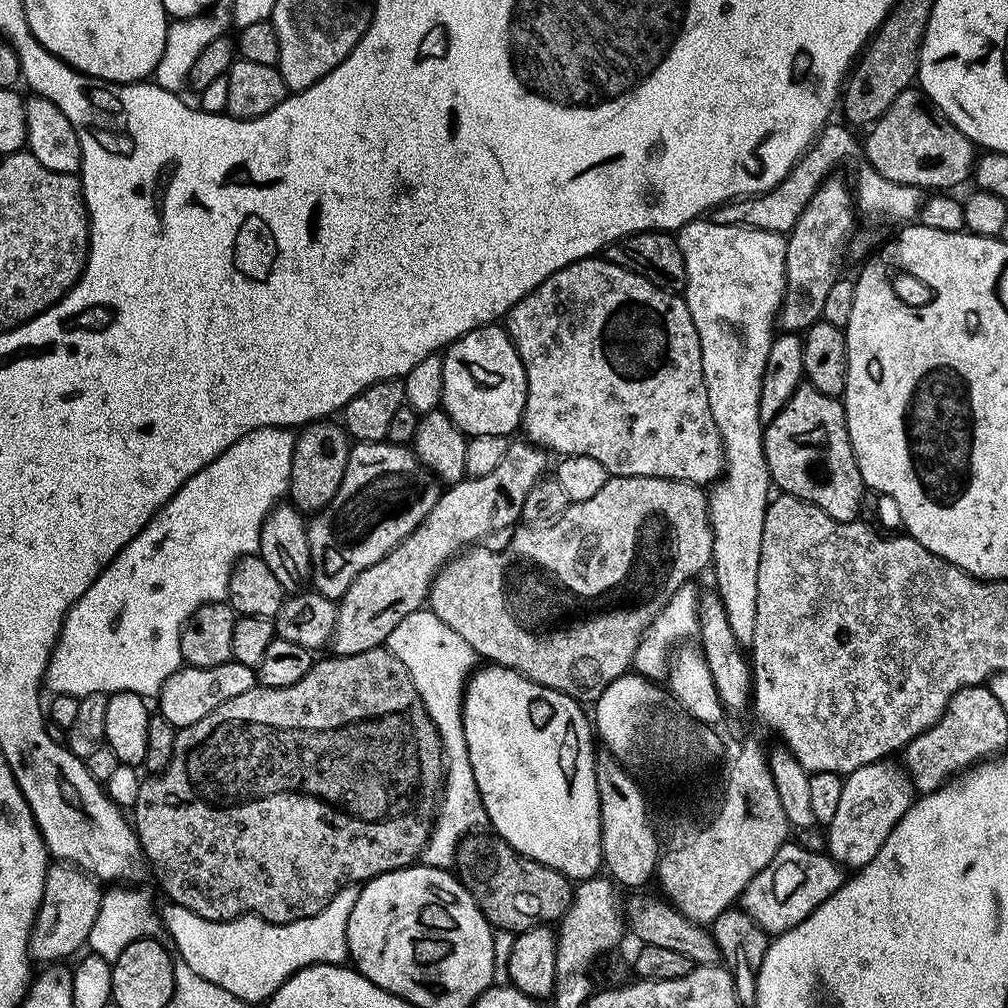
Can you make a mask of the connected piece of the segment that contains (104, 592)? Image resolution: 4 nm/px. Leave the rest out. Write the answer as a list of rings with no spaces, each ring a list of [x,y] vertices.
[[[259,428],[248,433],[238,442],[231,444],[222,455],[214,458],[214,462],[210,462],[205,468],[198,470],[198,474],[191,476],[160,507],[160,511],[153,516],[152,521],[104,567],[102,574],[90,586],[90,590],[86,590],[86,594],[82,594],[82,598],[78,598],[78,602],[73,604],[70,611],[68,611],[64,619],[64,629],[60,631],[60,638],[56,641],[56,648],[52,651],[52,657],[48,663],[48,671],[46,673],[47,691],[49,688],[52,694],[60,693],[77,698],[93,694],[94,691],[102,691],[109,694],[113,692],[136,692],[145,698],[155,697],[166,682],[166,678],[170,678],[170,674],[174,674],[182,667],[180,635],[184,625],[188,623],[188,619],[204,604],[218,604],[227,601],[232,565],[239,562],[244,556],[259,553],[259,532],[262,530],[264,519],[271,514],[277,504],[285,499],[288,491],[288,479],[290,478],[290,466],[292,465],[295,445],[295,435],[289,429]]]

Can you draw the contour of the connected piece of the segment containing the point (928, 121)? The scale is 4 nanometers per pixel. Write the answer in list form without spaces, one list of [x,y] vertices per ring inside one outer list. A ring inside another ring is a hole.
[[[909,88],[898,94],[869,131],[865,159],[892,182],[932,192],[948,192],[968,182],[973,173],[976,146],[941,115],[919,89]]]

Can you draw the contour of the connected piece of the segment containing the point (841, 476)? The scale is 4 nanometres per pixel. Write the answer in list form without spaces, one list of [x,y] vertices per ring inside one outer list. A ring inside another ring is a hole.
[[[811,386],[800,387],[792,396],[791,402],[773,420],[767,421],[764,453],[771,483],[775,487],[777,484],[781,493],[808,500],[835,520],[855,520],[861,515],[860,499],[866,493],[866,485],[858,470],[858,462],[850,442],[844,405],[837,397],[822,394],[822,390]]]

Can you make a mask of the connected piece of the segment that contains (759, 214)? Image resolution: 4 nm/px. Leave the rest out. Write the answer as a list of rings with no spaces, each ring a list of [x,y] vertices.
[[[835,122],[825,124],[821,132],[817,134],[812,147],[805,150],[802,158],[798,158],[798,162],[790,170],[790,174],[786,174],[786,178],[777,188],[772,188],[769,192],[762,192],[759,196],[746,196],[739,200],[730,200],[728,203],[722,204],[719,208],[715,209],[711,213],[710,219],[716,224],[741,224],[742,226],[750,226],[758,230],[770,230],[771,232],[779,232],[781,234],[791,232],[792,227],[798,222],[802,210],[806,210],[810,198],[820,188],[820,183],[833,175],[839,169],[836,167],[843,160],[852,160],[856,156],[856,140],[852,137],[853,129],[845,126],[843,123],[840,124],[835,124]]]

